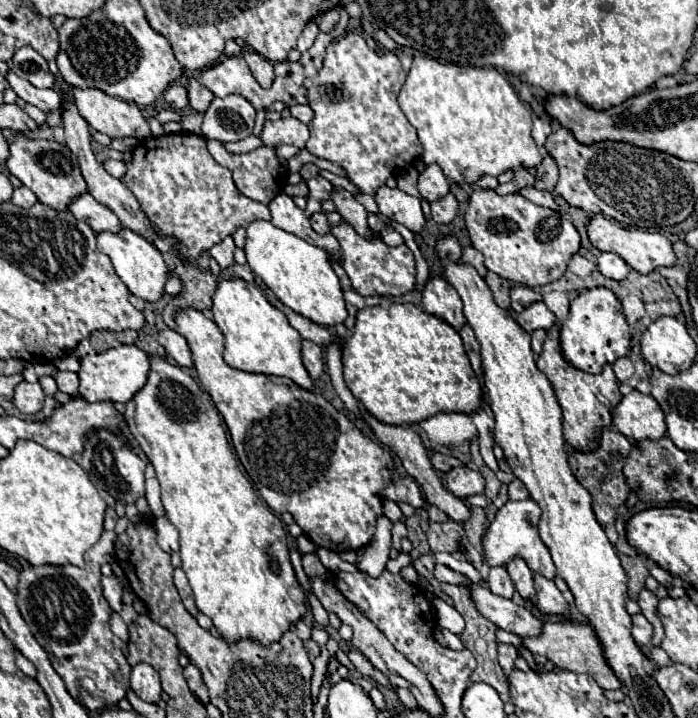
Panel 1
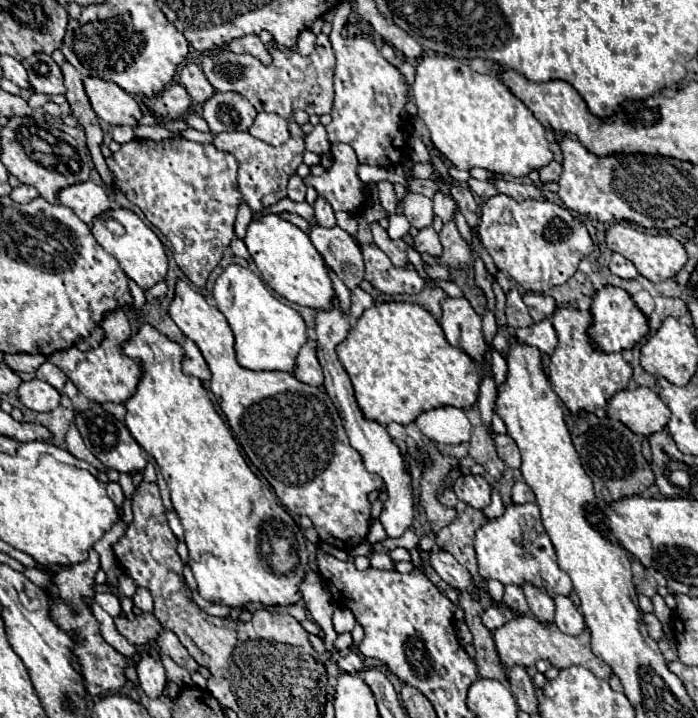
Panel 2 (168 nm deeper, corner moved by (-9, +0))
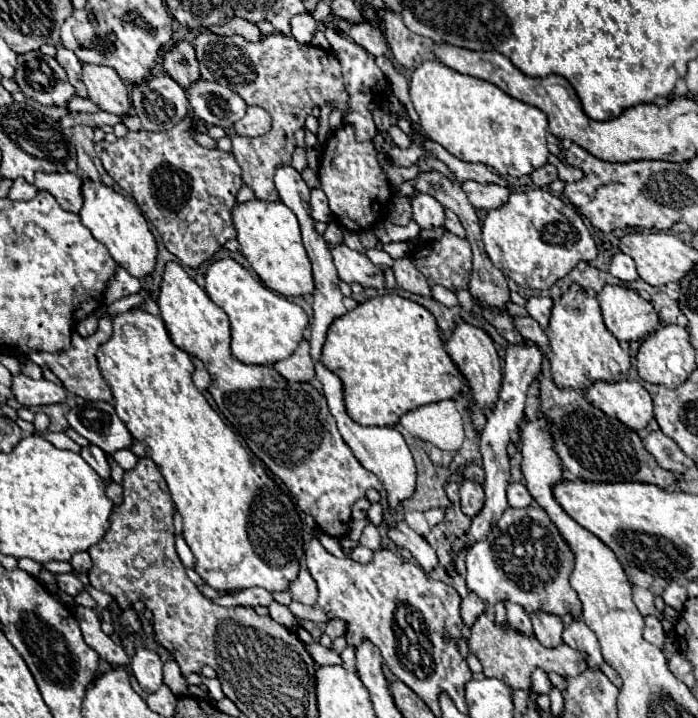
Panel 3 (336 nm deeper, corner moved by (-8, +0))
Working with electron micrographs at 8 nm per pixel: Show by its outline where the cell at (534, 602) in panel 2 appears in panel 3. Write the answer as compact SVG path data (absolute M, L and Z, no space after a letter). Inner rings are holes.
M535 611L535 613L531 613L531 623L533 623L535 637L545 647L555 647L555 645L563 643L563 639L561 639L561 633L563 633L561 617L547 613L547 611Z

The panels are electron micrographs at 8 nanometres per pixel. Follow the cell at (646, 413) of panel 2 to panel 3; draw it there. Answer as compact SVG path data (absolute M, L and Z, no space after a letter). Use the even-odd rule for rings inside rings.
M597 381L591 389L583 391L583 395L587 401L591 401L591 405L599 407L605 415L617 417L621 423L635 431L643 429L655 417L651 395L641 383L635 381Z

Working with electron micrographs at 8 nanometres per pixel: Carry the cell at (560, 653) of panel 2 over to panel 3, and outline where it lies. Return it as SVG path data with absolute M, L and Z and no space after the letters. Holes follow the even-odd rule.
M491 607L471 627L469 651L477 655L477 659L483 665L483 673L487 677L501 679L505 685L509 685L513 689L529 689L529 673L533 673L537 667L541 667L547 673L555 671L563 677L567 677L567 675L575 677L587 669L587 655L583 651L577 651L577 649L569 647L567 643L561 643L557 647L545 647L533 635L521 633L513 627L497 625L495 611Z

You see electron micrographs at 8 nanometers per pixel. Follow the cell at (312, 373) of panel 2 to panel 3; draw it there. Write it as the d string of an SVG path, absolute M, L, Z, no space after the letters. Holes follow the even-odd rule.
M301 341L289 359L277 361L273 369L279 371L287 381L311 381L315 377L315 367L309 355L309 343Z

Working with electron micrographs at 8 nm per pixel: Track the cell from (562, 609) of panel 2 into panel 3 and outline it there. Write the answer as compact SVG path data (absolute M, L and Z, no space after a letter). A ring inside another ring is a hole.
M573 621L571 625L567 625L563 629L563 641L567 645L571 645L573 649L579 649L583 653L587 653L587 663L589 663L589 669L599 669L601 663L603 663L603 657L601 657L601 651L599 651L599 643L597 643L597 637L595 633L581 621Z

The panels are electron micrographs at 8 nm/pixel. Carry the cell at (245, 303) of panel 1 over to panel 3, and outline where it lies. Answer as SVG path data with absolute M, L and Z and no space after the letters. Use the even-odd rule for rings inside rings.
M233 259L213 261L205 273L205 291L215 305L219 305L231 321L231 351L245 365L275 365L287 359L303 341L303 331L309 325L307 313L285 299L283 295L267 289L245 267Z

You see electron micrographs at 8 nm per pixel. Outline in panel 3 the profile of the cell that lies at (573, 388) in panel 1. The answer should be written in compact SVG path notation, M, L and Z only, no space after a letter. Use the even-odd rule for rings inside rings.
M571 285L561 301L553 305L547 335L551 349L551 375L559 389L585 391L597 381L617 383L629 371L629 353L621 349L617 339L607 331L597 299L589 297L577 285Z

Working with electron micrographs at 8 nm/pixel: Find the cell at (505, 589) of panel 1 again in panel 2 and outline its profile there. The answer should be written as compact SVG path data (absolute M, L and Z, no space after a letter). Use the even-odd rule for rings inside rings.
M508 585L504 589L504 605L516 615L526 615L528 613L528 603L526 603L526 597L524 597L520 587Z

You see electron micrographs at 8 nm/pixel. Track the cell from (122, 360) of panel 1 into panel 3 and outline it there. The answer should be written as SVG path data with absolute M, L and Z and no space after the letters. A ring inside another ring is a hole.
M109 313L101 315L99 317L99 329L89 335L89 337L81 337L77 331L73 333L73 341L71 341L71 347L67 351L61 351L61 353L29 353L29 361L41 365L41 367L47 367L51 369L59 379L61 383L65 385L67 391L71 391L73 395L79 395L87 401L111 401L113 395L111 395L111 389L107 385L107 381L103 379L101 371L99 371L99 365L97 365L97 347L103 345L109 337L111 337L111 323L113 323L113 317Z

